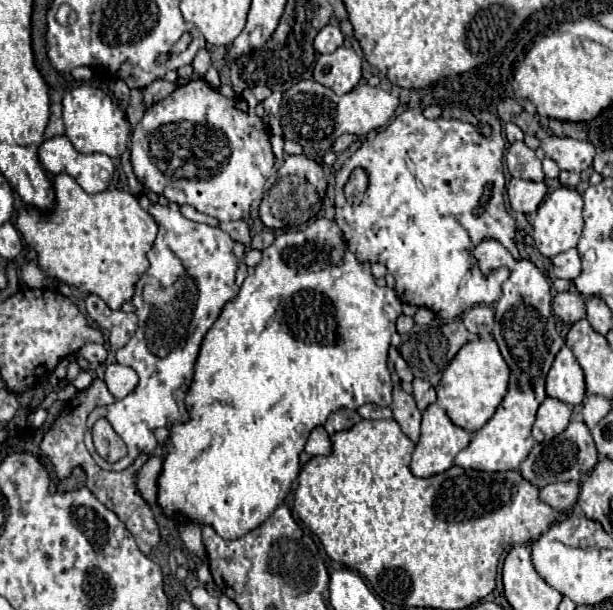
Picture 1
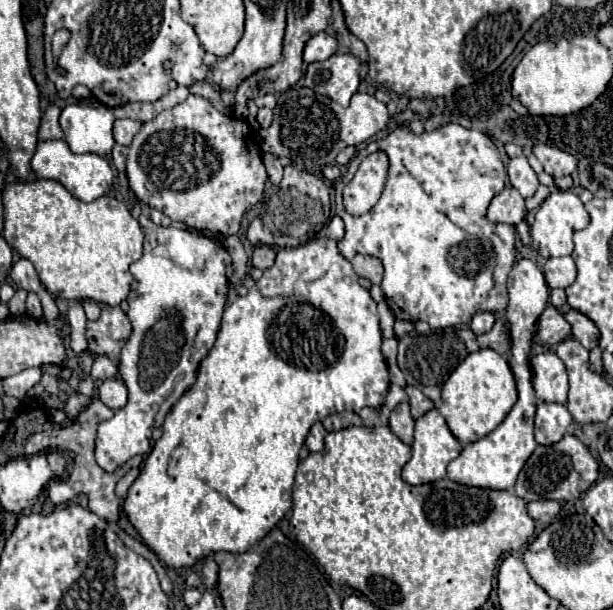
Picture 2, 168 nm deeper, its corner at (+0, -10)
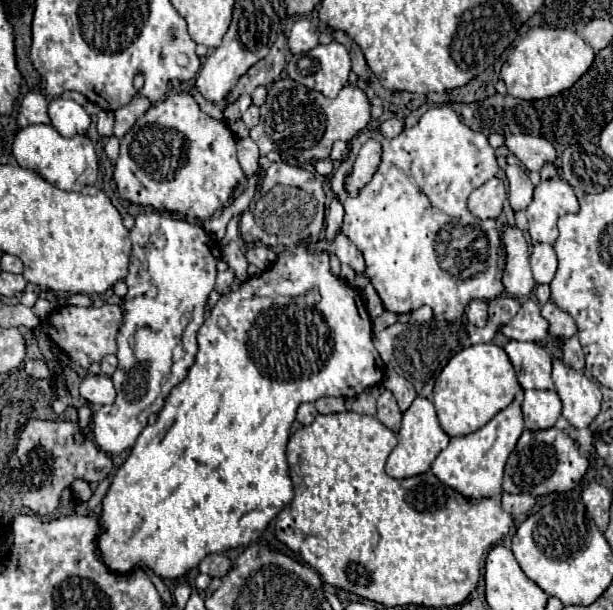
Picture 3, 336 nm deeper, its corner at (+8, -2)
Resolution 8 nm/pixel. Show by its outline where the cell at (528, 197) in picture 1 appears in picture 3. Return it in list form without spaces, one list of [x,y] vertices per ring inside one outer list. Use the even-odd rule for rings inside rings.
[[[492,178],[468,196],[468,210],[480,220],[498,218],[504,202],[506,202],[504,182],[500,178]]]

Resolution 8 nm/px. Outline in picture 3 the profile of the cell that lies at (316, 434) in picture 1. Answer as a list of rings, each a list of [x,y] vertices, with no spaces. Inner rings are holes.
[[[304,402],[298,406],[298,422],[300,424],[310,424],[316,416],[318,416],[318,412],[316,412],[312,402]]]

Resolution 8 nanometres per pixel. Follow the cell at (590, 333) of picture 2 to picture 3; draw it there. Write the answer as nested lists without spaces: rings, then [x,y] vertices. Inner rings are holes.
[[[546,302],[540,308],[540,314],[548,320],[548,332],[550,332],[550,336],[554,336],[554,338],[570,338],[570,336],[576,334],[574,320],[566,312],[558,310],[552,302]]]

